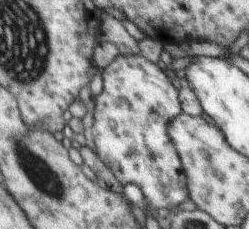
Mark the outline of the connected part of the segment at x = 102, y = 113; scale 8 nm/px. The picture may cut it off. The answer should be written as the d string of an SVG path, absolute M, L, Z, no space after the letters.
M118 54L106 67L100 71L102 77L101 90L95 96L93 123L91 134L93 146L99 160L110 169L111 174L119 184L135 184L143 200L155 210L167 208L170 212L189 197L189 187L186 185L186 175L182 169L174 143L167 132L169 122L182 112L177 100L177 90L169 82L169 78L157 68L155 63L147 61L141 55Z

